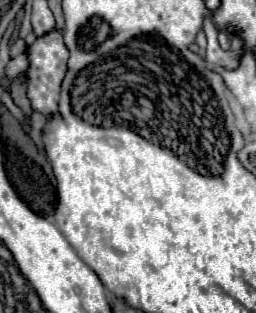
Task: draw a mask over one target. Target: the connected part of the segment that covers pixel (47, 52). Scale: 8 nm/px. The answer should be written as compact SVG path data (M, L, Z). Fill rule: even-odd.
M53 29L53 31L45 33L43 37L37 37L35 43L27 49L27 59L29 59L27 93L29 93L29 99L33 99L33 111L41 111L51 119L57 115L57 109L59 109L61 85L63 85L63 79L67 75L67 61L69 61L69 49L63 41L63 31ZM35 97L39 97L41 103ZM51 101L53 101L53 105L51 105Z

